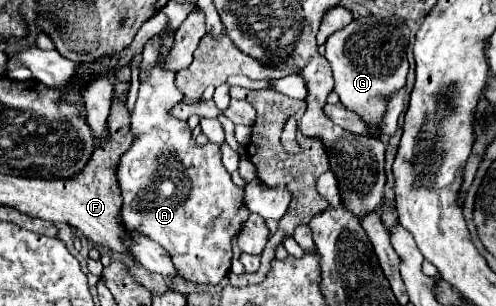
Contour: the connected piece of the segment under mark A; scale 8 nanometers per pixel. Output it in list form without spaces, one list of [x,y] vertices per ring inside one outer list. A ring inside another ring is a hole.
[[[172,33],[162,35],[154,67],[140,73],[138,99],[132,111],[136,139],[120,157],[118,167],[118,185],[124,201],[122,221],[162,245],[180,277],[192,283],[216,285],[230,271],[232,237],[238,235],[250,211],[244,205],[244,189],[232,183],[222,165],[218,145],[196,145],[188,123],[168,113],[184,99],[174,83],[176,73],[162,69],[172,37]],[[166,179],[170,183],[164,183]]]

